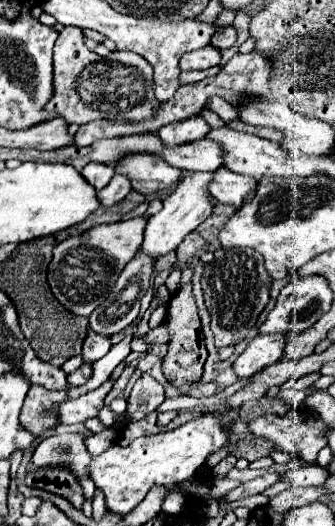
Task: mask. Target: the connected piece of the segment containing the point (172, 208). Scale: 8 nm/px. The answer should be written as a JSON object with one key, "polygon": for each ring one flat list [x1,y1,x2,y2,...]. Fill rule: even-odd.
{"polygon":[[191,172,179,182,179,186,163,200,163,210,149,218,149,224,145,228,145,240,141,246,143,252,147,252,153,258,159,258,175,250,189,232,193,232,203,220,211,216,213,202,209,194,209,184,213,182,213,178,215,178,215,172]]}

